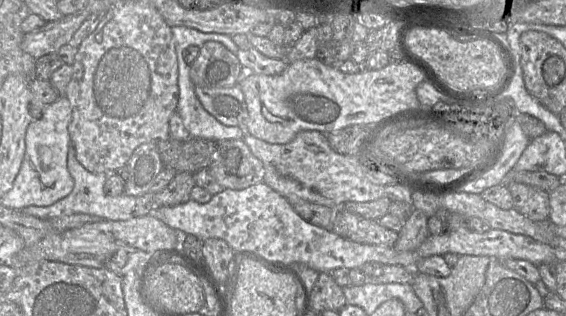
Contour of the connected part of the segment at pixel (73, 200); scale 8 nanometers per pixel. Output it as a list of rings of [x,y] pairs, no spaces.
[[[70,141],[69,152],[68,152],[68,158],[67,158],[67,167],[68,167],[68,171],[69,171],[70,175],[74,179],[74,188],[68,196],[66,196],[65,198],[63,198],[49,206],[29,206],[29,207],[22,209],[21,211],[23,211],[24,213],[26,213],[30,216],[34,216],[34,217],[37,217],[37,218],[40,218],[43,220],[50,220],[53,218],[58,218],[61,216],[67,216],[67,215],[72,215],[72,214],[77,214],[77,213],[98,216],[98,217],[101,217],[102,219],[104,219],[104,221],[106,221],[106,220],[125,221],[125,220],[130,219],[132,216],[134,216],[134,210],[135,210],[135,206],[137,203],[137,198],[135,196],[130,196],[125,193],[123,193],[119,196],[114,196],[114,197],[106,195],[104,192],[104,185],[107,180],[108,174],[107,173],[95,174],[95,173],[89,172],[77,160],[76,155],[75,155],[75,149],[71,145],[71,141]]]

